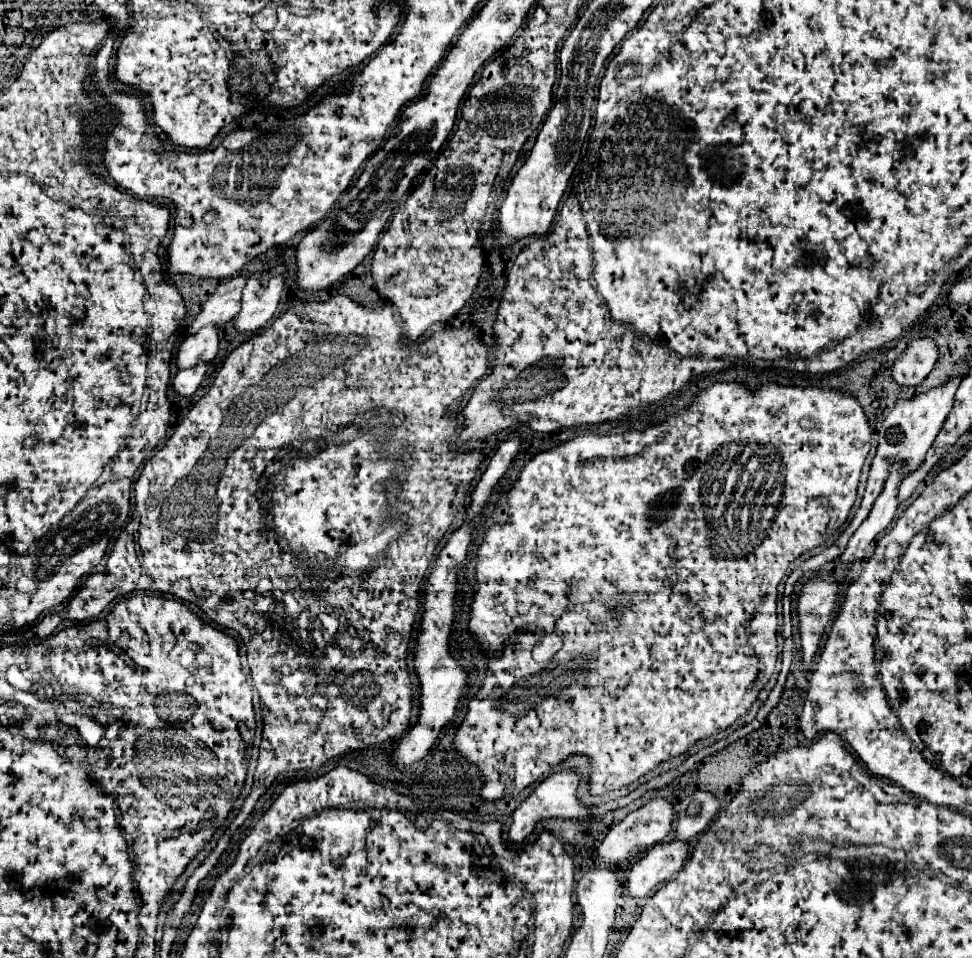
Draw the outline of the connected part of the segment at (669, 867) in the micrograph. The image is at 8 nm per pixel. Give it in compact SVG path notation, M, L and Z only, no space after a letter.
M671 840L653 846L629 874L629 894L635 898L651 894L659 884L671 880L689 858L691 844L687 840Z

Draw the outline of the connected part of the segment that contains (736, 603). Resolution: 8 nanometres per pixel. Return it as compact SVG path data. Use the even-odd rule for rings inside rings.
M713 384L711 388L705 388L699 396L697 402L687 408L681 410L673 416L667 416L667 420L661 426L649 426L643 431L632 430L622 434L610 434L599 436L598 434L583 434L566 441L565 444L545 450L541 454L537 454L531 462L527 462L527 466L521 470L517 482L513 484L511 492L509 492L509 520L505 524L493 524L485 536L483 536L483 544L479 546L479 558L477 558L477 596L471 604L471 622L469 622L469 630L477 636L477 640L483 644L483 650L487 650L491 654L489 658L489 674L483 680L481 690L477 692L477 696L469 702L469 712L463 720L463 724L459 726L457 734L455 734L455 748L471 762L479 768L481 776L483 776L483 790L481 796L485 800L497 800L497 798L507 798L513 796L517 792L521 792L523 788L527 788L529 784L533 784L537 778L541 778L545 772L549 772L553 766L557 766L559 762L563 762L569 754L587 754L591 758L591 794L605 794L609 790L617 790L625 784L635 782L639 776L651 772L657 764L685 752L695 740L705 738L715 734L717 730L723 730L727 726L731 726L739 716L743 716L749 706L753 704L753 700L757 698L759 690L767 684L771 672L775 670L775 662L777 662L777 610L775 610L775 602L777 602L777 586L781 582L781 578L787 574L789 564L801 556L803 552L823 544L827 538L831 538L831 534L847 520L855 498L857 498L857 484L859 484L859 476L861 476L861 468L863 462L869 454L869 440L871 440L871 428L869 422L863 414L863 408L859 406L859 402L853 396L847 396L839 390L823 390L823 388L797 388L797 386L763 386L759 388L755 394L749 394L749 390L745 390L739 384ZM549 632L557 632L563 638L563 648L555 654L553 660L549 660L547 664L537 664L531 656L531 650L535 646L537 640L541 640L545 634Z

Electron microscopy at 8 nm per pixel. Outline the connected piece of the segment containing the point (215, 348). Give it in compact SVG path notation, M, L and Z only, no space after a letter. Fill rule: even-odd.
M209 324L201 328L193 336L185 336L179 352L177 352L177 364L179 368L195 366L197 362L211 362L219 352L219 332L217 326Z

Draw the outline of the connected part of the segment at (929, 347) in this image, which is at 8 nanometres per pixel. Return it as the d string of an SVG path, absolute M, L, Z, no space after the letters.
M931 338L913 340L893 366L893 378L899 386L915 388L933 370L937 362L937 346Z

